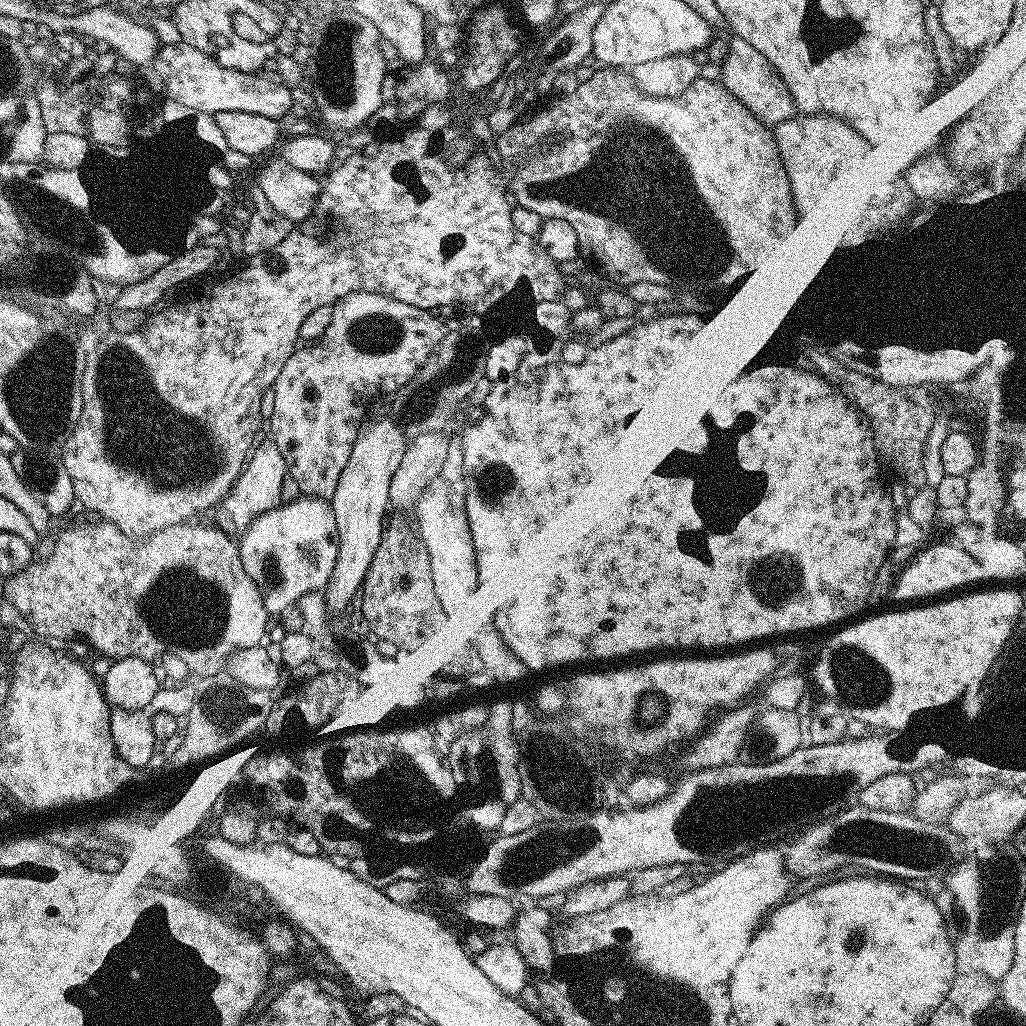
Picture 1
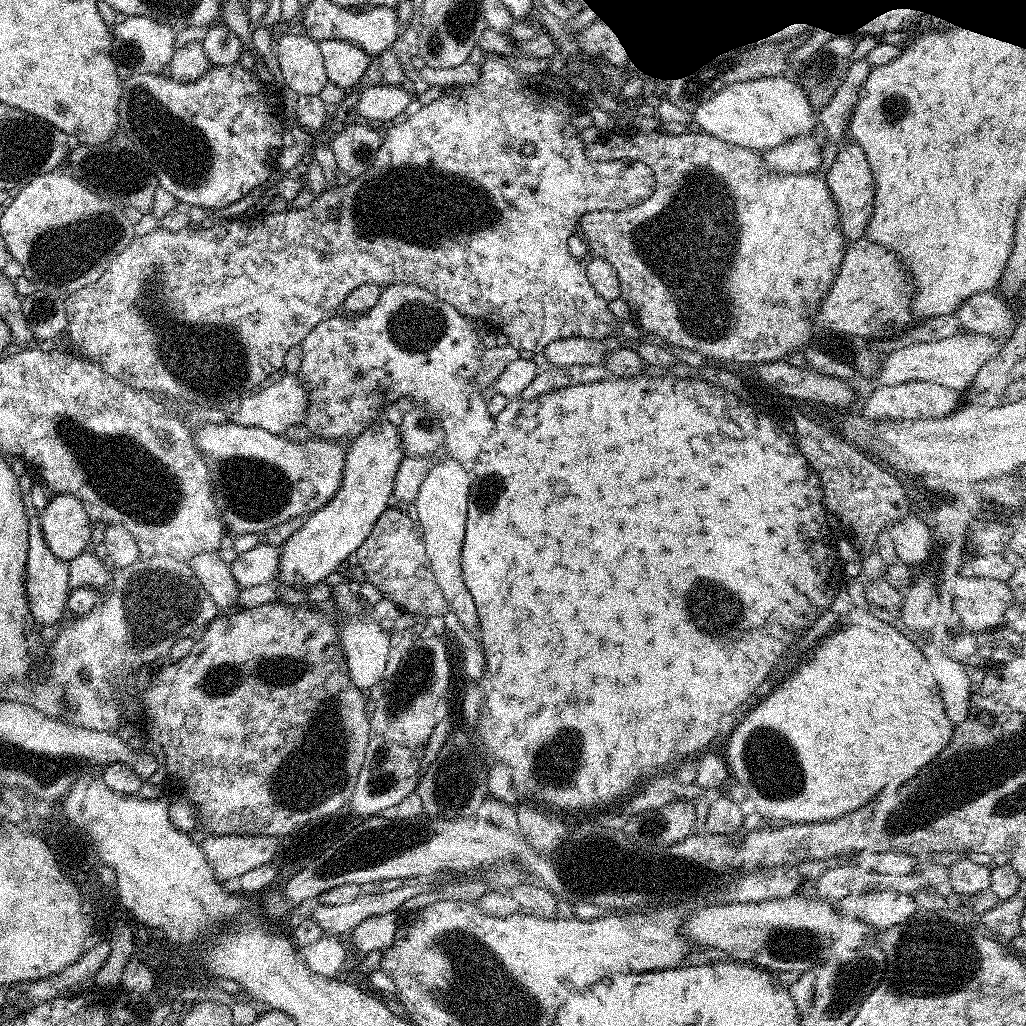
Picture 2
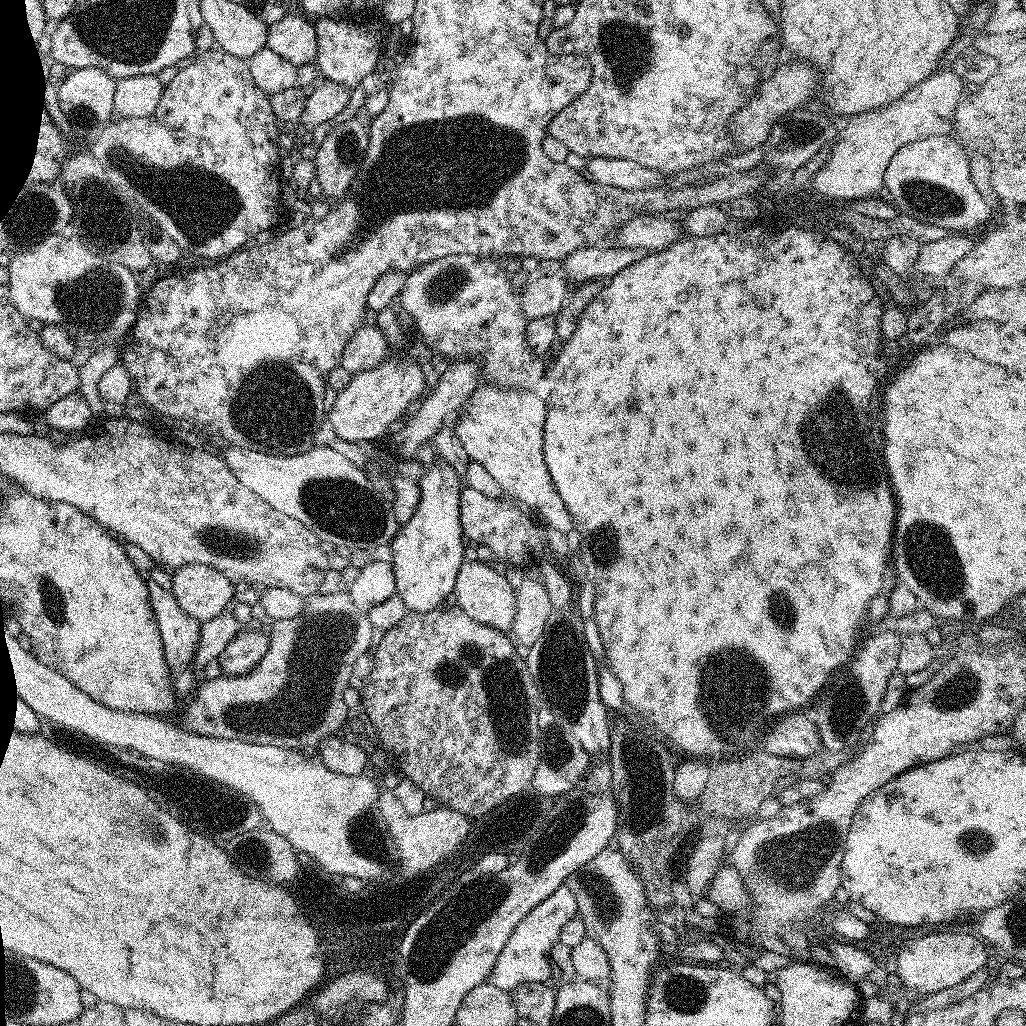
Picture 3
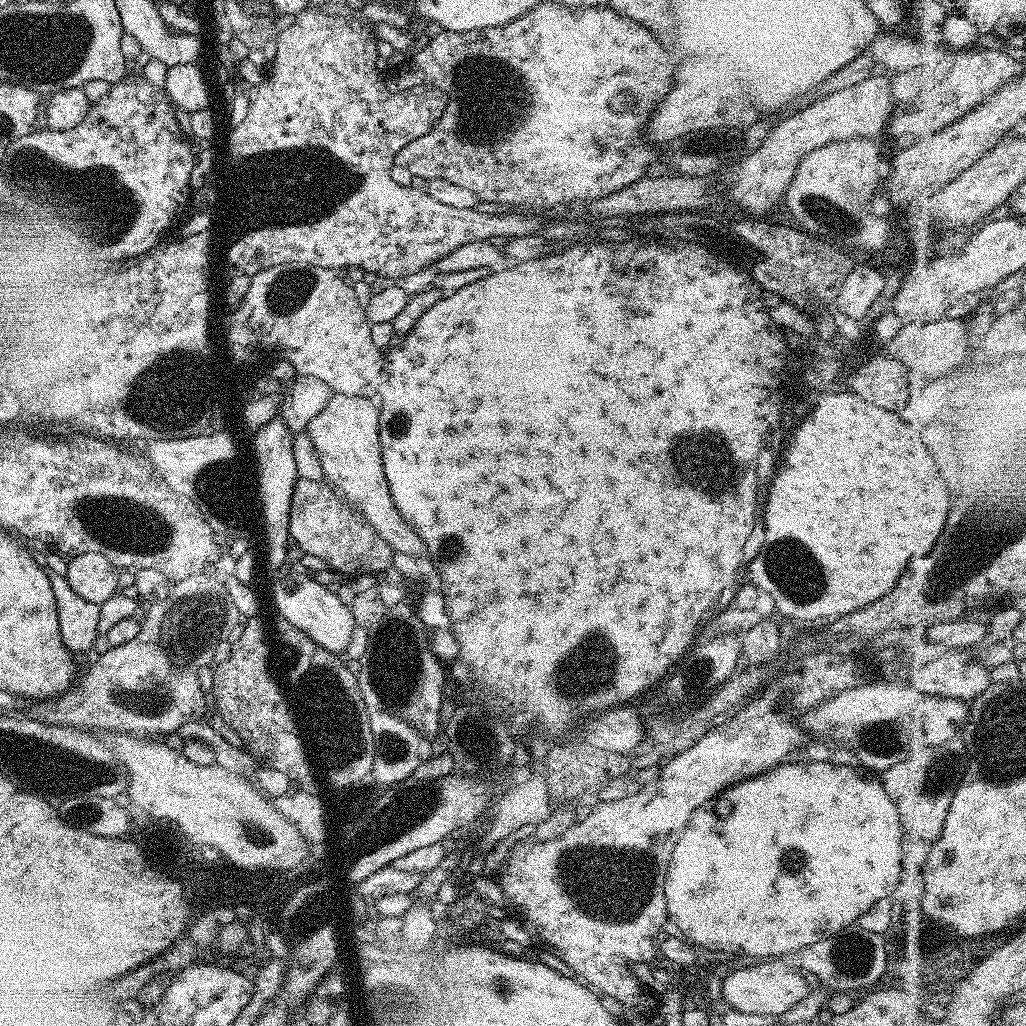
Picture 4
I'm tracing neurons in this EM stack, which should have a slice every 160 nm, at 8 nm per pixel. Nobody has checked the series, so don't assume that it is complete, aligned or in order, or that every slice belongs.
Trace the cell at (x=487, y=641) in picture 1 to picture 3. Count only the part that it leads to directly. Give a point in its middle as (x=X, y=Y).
(x=503, y=430)

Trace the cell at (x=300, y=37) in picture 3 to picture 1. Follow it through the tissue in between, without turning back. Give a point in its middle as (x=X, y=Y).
(x=250, y=133)

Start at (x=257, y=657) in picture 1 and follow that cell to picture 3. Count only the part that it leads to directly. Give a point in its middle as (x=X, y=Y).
(x=388, y=615)

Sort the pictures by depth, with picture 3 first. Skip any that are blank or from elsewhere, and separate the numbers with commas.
3, 4, 2, 1

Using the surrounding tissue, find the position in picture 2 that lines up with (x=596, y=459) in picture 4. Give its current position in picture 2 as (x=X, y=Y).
(x=624, y=575)

